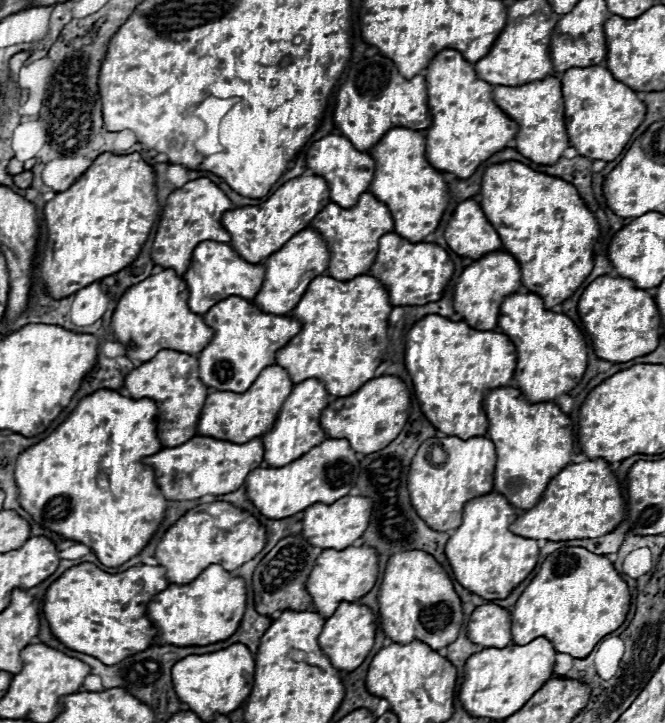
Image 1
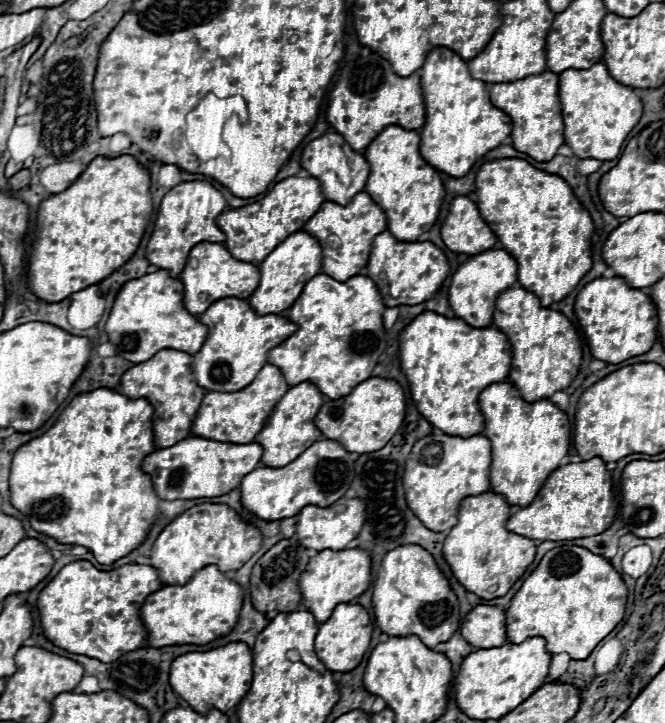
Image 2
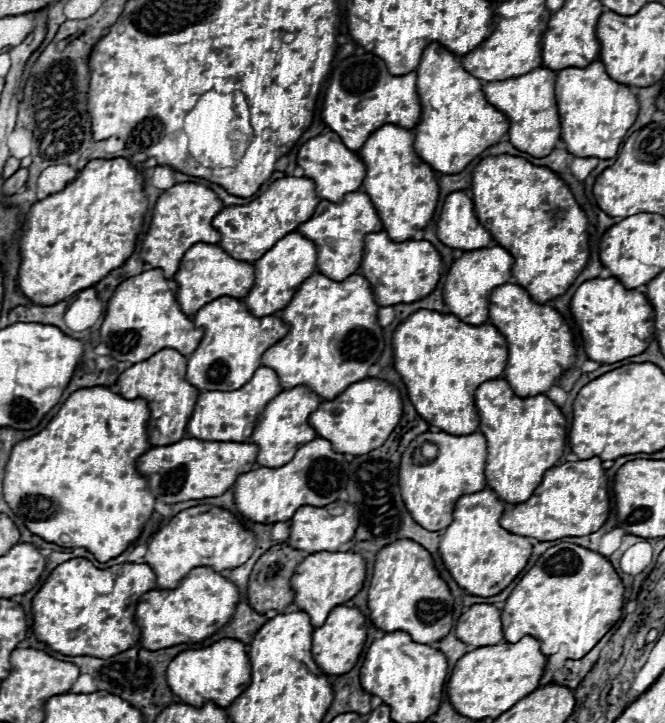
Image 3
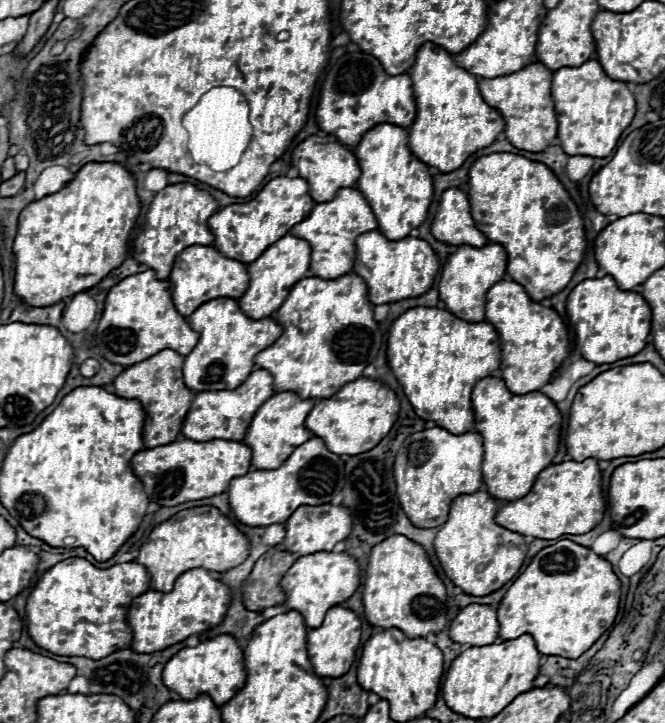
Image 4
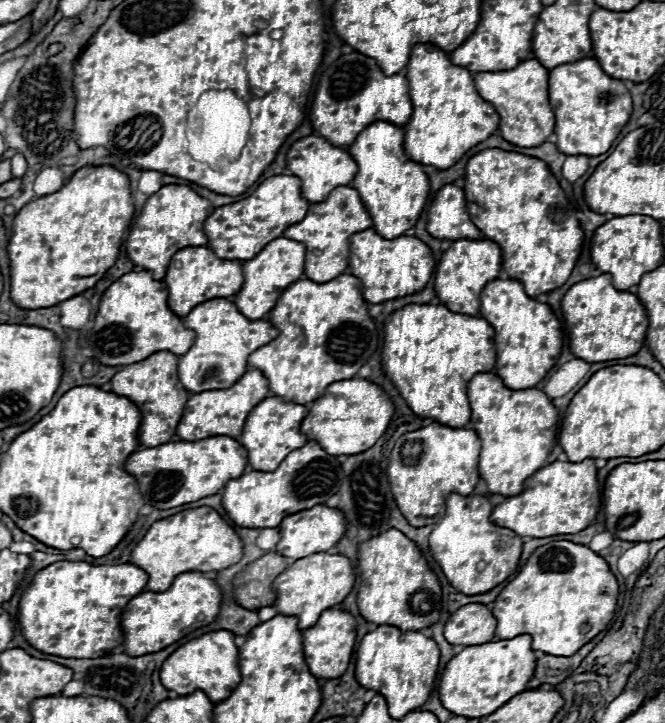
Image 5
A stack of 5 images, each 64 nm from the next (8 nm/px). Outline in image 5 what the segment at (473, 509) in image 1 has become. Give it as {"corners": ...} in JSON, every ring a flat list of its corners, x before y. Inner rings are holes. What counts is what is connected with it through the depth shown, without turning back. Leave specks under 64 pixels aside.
{"corners":[[450,494,446,514,430,534,430,550,448,582,466,596,486,594,512,576,520,564,524,540,508,528,490,522,492,504,486,496]]}

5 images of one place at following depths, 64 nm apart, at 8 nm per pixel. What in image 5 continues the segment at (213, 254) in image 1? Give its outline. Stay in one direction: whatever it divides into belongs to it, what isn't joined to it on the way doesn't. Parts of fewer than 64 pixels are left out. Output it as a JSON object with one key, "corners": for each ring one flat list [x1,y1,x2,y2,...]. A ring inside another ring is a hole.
{"corners":[[188,246,172,256,166,278,168,286,168,304,178,316,186,316,194,306,212,300,212,298,228,298,242,290,244,272,242,264,236,260,222,260,206,246]]}

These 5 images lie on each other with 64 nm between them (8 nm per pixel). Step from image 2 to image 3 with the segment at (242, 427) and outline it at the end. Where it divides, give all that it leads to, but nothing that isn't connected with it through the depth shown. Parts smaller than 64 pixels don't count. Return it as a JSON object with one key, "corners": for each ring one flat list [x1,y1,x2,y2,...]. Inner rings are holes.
{"corners":[[262,366,256,370,252,382,246,382,240,390,232,392,204,392,194,408,194,414,188,422,186,434,190,438,198,440,216,440,216,442,248,442,252,436,258,416,264,412,268,402,272,402,284,388,280,386,280,380,276,378,276,372,272,368]]}

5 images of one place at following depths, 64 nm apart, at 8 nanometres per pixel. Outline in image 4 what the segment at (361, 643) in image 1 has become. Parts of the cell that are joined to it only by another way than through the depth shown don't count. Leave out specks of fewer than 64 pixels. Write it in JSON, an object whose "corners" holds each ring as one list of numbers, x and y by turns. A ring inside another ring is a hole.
{"corners":[[342,606,330,608,322,626,308,632,308,656,310,656,310,662,316,670,316,674,332,676,332,678,346,674,356,660,360,636,362,636,362,622,360,622,360,616,356,612,342,608]]}

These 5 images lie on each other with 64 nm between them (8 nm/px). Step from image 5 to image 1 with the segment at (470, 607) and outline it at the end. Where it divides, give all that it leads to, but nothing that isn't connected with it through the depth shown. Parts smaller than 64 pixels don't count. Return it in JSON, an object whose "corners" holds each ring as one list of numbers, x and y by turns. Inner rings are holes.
{"corners":[[496,604,478,606,468,622,468,638,486,648,506,648,512,644,510,612]]}

